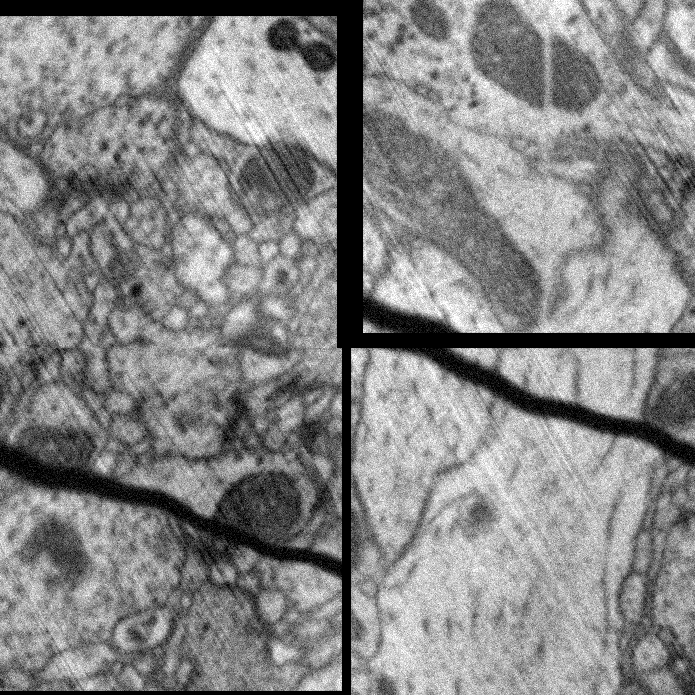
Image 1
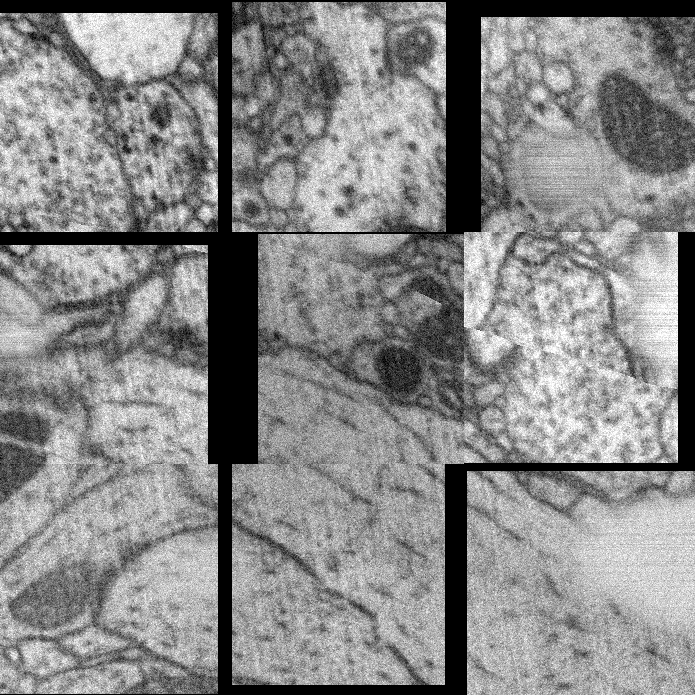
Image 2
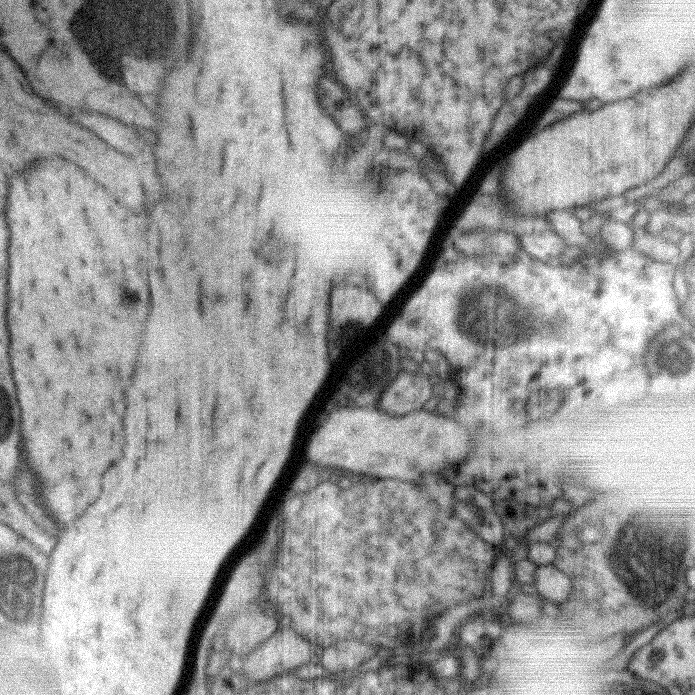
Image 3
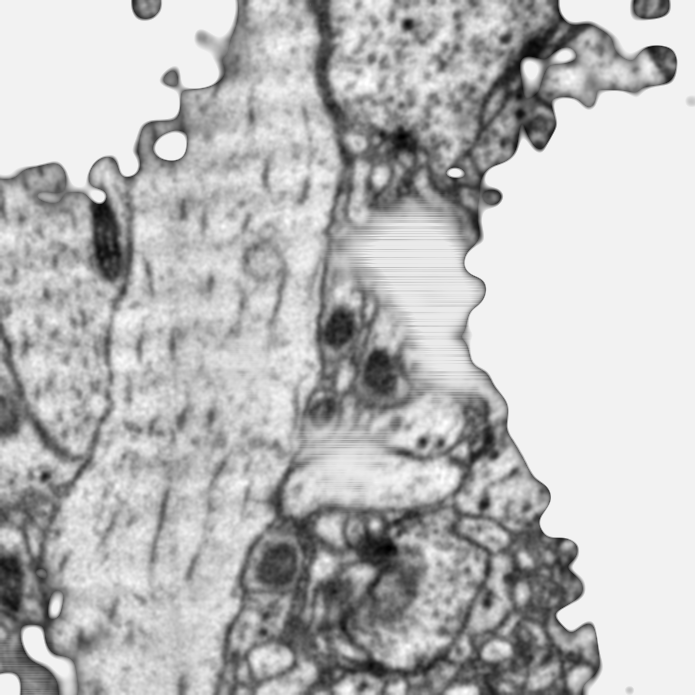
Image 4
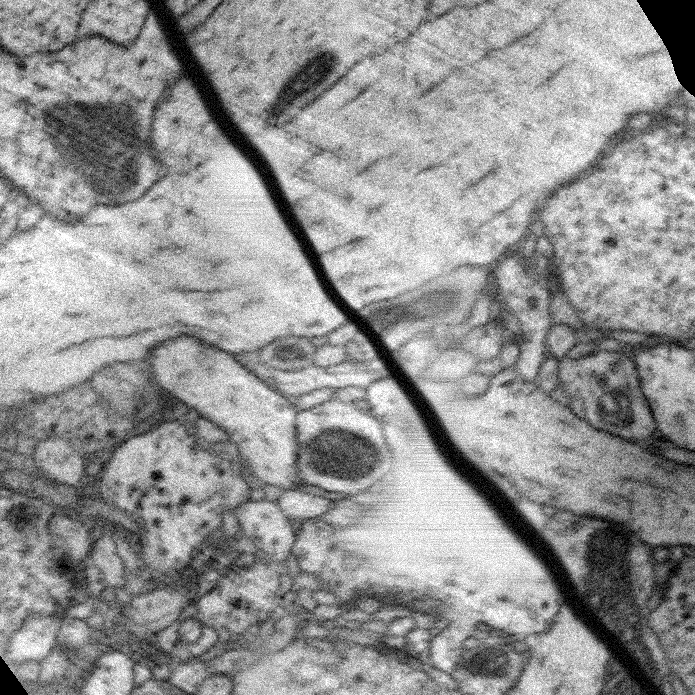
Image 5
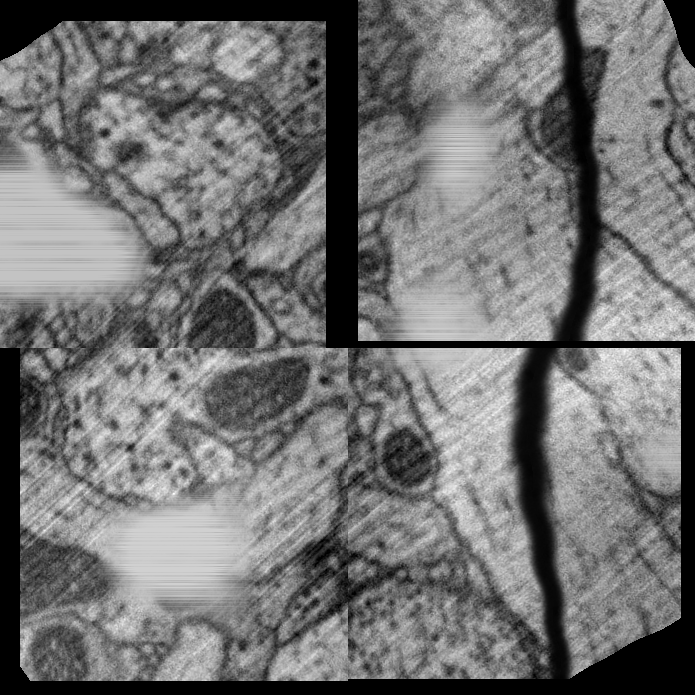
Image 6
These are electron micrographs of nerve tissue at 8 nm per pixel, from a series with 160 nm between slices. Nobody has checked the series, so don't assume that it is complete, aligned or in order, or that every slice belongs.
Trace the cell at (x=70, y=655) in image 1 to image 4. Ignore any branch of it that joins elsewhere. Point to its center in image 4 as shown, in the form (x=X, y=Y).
(x=360, y=688)

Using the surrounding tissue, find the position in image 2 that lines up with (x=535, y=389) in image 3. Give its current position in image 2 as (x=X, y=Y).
(x=436, y=168)

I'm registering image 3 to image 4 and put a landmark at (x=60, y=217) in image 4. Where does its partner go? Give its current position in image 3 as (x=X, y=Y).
(x=73, y=241)

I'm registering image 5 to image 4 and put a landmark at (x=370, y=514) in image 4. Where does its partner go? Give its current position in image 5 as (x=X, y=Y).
(x=234, y=454)

